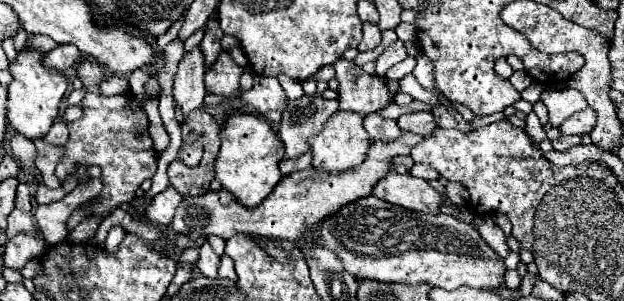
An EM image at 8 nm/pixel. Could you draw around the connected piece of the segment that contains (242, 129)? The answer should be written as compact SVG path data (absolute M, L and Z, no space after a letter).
M233 110L223 130L219 132L221 138L221 150L215 162L215 178L223 184L225 190L229 190L237 200L245 206L257 206L265 196L277 186L277 182L283 178L279 172L279 162L283 160L285 148L279 140L279 136L271 130L271 126L253 114L247 114L243 110Z

